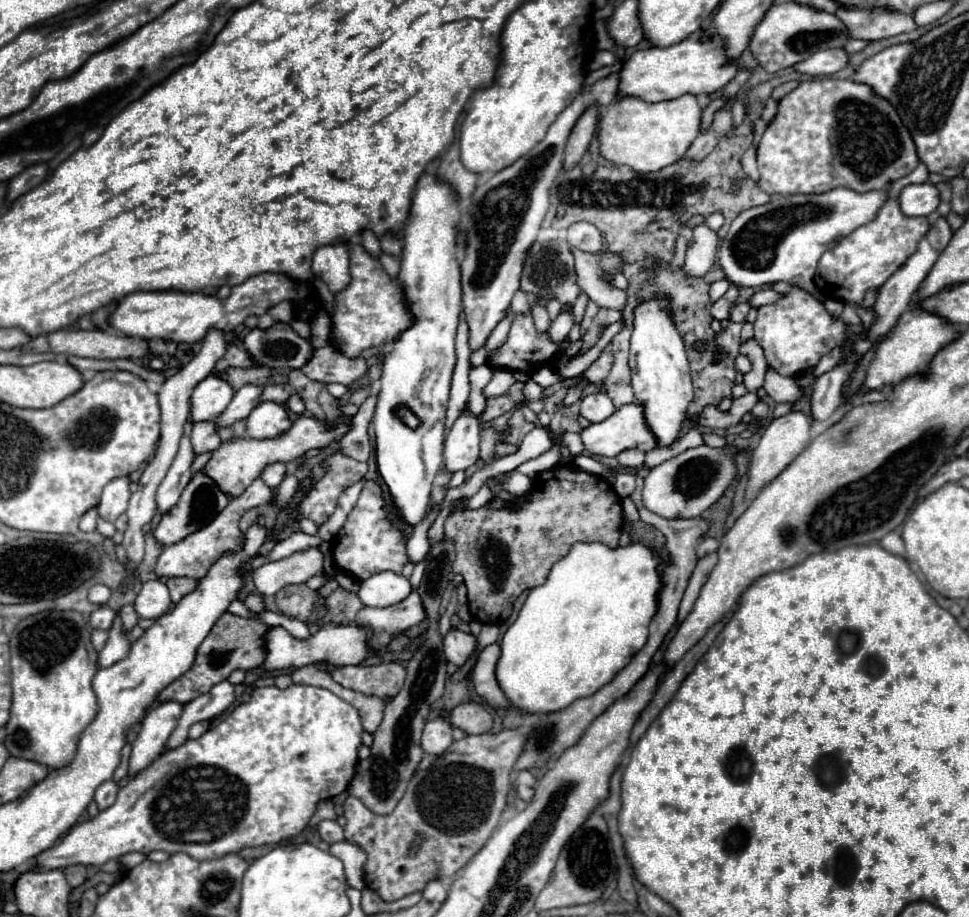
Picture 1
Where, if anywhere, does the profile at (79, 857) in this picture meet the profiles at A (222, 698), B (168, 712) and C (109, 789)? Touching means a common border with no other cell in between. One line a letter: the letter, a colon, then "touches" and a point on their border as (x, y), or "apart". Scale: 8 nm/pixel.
A: touches (177, 746)
B: touches (148, 765)
C: touches (113, 802)

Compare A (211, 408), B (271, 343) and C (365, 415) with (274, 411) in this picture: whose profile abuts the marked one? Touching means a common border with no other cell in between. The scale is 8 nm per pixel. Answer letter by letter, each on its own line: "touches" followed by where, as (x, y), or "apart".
A: apart
B: apart
C: apart

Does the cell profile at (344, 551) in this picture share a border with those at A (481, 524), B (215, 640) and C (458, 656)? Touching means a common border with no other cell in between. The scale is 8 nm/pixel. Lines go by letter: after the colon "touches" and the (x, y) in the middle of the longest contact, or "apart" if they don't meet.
A: apart
B: apart
C: apart

